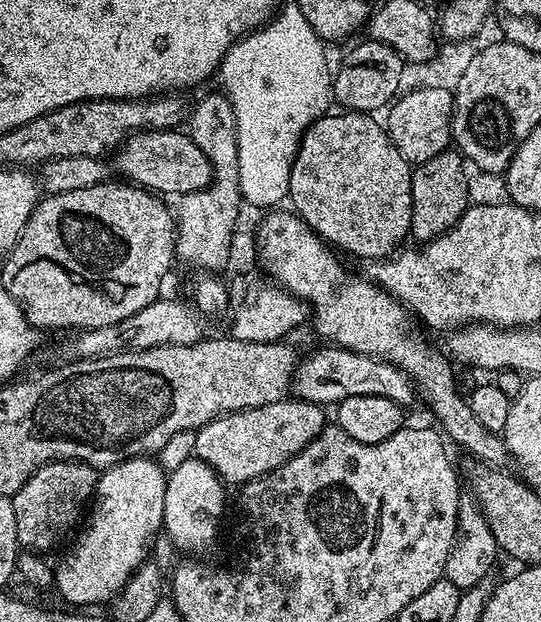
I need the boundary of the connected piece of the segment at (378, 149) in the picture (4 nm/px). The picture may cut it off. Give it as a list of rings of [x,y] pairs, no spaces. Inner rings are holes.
[[[351,110],[337,113],[337,116],[329,114],[318,118],[305,130],[290,170],[287,199],[292,200],[291,207],[296,215],[323,236],[333,249],[379,262],[393,255],[409,239],[414,168],[406,158],[402,158],[402,154],[398,154],[388,136],[387,127],[381,121],[379,124],[375,115]]]

